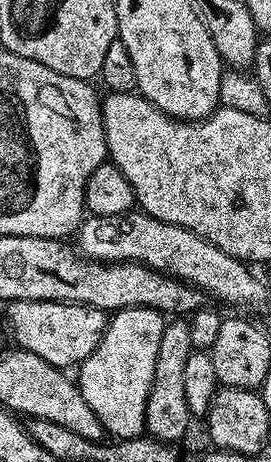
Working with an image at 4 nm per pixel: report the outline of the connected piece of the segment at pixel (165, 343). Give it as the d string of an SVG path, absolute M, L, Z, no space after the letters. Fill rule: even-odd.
M166 322L165 332L159 340L159 357L155 357L155 377L151 381L151 393L147 393L145 414L146 432L158 441L177 443L193 422L187 409L187 357L193 351L188 322Z

